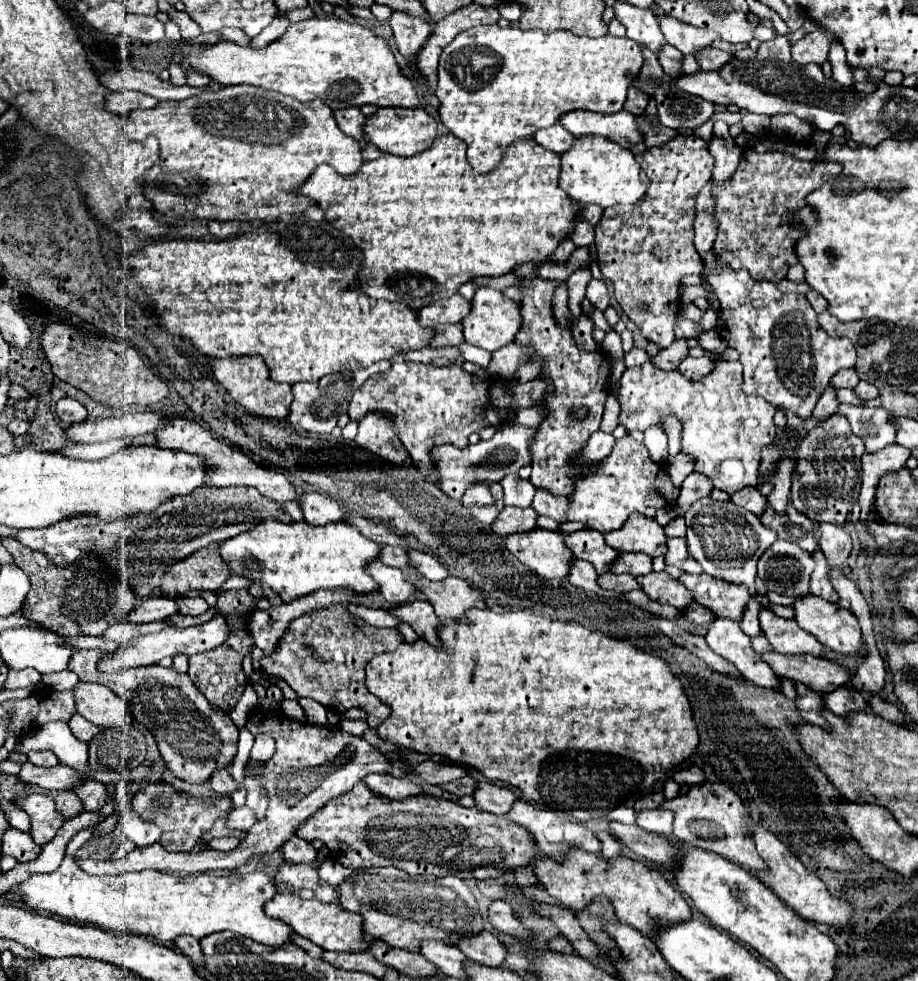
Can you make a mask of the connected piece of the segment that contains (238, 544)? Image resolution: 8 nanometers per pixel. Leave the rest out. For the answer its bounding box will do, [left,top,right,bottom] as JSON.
[221,520,381,604]

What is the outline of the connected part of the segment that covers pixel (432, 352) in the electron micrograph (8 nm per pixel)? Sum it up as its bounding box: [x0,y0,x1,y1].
[405,346,461,366]

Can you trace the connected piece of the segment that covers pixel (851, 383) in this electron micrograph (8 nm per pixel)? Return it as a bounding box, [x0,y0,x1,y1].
[831,368,859,388]

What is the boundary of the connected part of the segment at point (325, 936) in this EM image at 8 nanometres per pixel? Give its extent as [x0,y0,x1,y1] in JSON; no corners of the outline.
[267,892,371,952]

